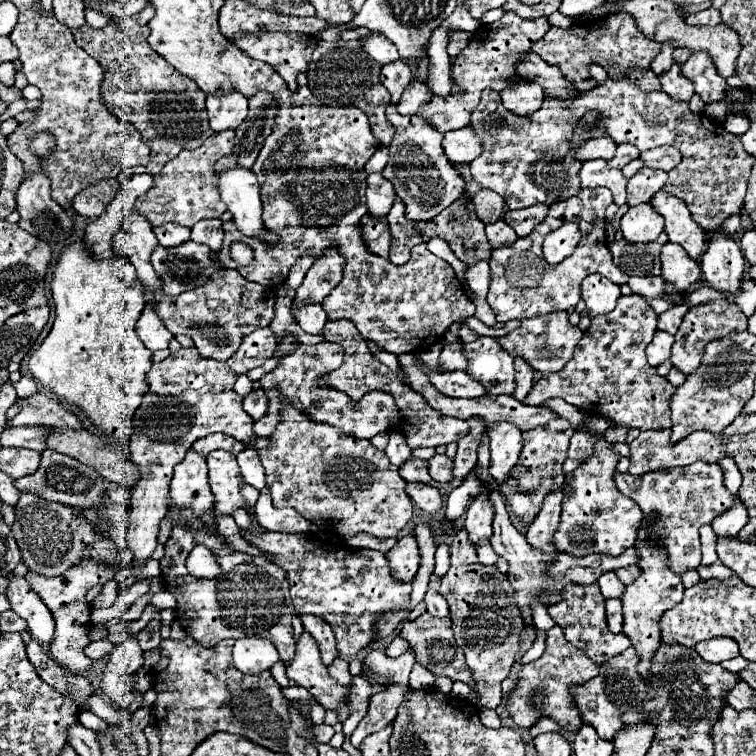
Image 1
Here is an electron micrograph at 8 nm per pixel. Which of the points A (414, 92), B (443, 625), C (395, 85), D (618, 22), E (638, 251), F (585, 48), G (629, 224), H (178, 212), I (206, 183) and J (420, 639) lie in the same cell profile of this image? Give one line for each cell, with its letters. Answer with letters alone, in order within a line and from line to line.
A
B J
C
D F
E
G
H I

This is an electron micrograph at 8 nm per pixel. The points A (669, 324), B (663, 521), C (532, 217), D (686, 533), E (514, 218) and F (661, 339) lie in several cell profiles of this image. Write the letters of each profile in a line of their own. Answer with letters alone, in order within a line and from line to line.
A
B D
C E
F

